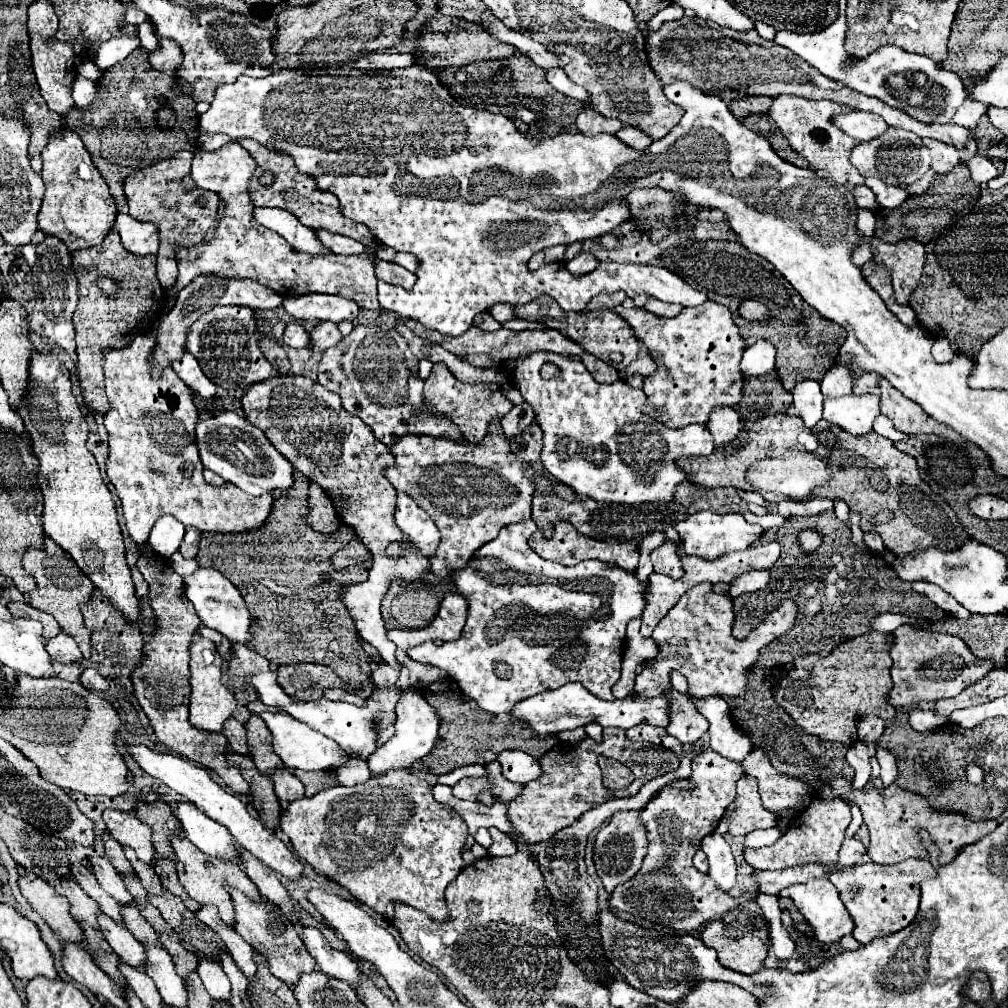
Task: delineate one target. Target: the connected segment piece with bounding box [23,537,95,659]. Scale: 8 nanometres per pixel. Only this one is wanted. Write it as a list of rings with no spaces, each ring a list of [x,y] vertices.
[[[45,537],[45,547],[43,549],[27,549],[25,555],[23,555],[23,567],[29,575],[35,577],[37,581],[37,589],[29,595],[31,597],[31,605],[35,609],[41,609],[41,611],[47,611],[51,613],[57,623],[61,625],[61,629],[65,633],[69,633],[85,659],[91,657],[91,631],[87,631],[85,623],[83,623],[83,613],[81,613],[81,605],[89,601],[91,593],[95,591],[93,583],[87,579],[87,575],[75,565],[75,561],[55,543],[51,541],[49,537]]]

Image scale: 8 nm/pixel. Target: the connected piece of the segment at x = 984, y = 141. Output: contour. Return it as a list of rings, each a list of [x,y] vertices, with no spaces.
[[[986,114],[981,117],[976,129],[977,143],[981,143],[981,145],[977,145],[979,153],[987,155],[989,149],[991,149],[993,145],[1000,143],[1004,137],[1005,135],[990,123]]]

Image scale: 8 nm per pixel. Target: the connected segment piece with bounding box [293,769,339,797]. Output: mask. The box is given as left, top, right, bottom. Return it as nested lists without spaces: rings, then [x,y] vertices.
[[[293,769],[293,773],[301,779],[301,783],[305,785],[305,797],[313,797],[315,793],[319,793],[325,787],[337,785],[337,775],[335,771],[301,771],[301,769]]]

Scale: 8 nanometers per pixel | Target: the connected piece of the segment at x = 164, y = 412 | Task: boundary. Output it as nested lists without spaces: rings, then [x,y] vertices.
[[[149,333],[137,335],[129,347],[123,349],[105,349],[103,351],[103,369],[105,369],[105,389],[111,409],[103,415],[103,423],[109,433],[109,459],[107,459],[107,475],[115,485],[121,505],[127,531],[135,543],[145,543],[155,519],[163,513],[175,515],[185,527],[195,527],[199,531],[213,533],[243,533],[259,529],[273,507],[271,493],[263,493],[259,497],[251,497],[243,493],[237,485],[225,483],[223,487],[213,487],[203,479],[203,463],[195,445],[195,423],[197,423],[197,407],[193,403],[191,391],[173,369],[167,369],[159,381],[153,381],[149,375],[147,355],[151,353],[155,341]]]

